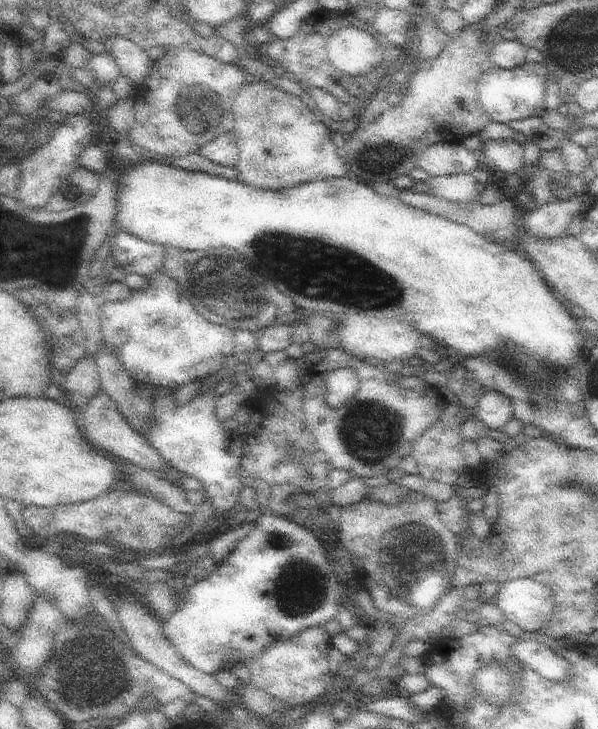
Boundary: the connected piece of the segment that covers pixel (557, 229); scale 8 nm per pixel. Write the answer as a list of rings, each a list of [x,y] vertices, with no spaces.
[[[551,197],[544,205],[533,204],[521,214],[522,223],[537,237],[554,239],[569,233],[574,216],[580,216],[580,197],[558,200]]]

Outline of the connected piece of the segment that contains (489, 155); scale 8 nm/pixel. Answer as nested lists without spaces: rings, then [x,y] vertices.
[[[489,139],[479,153],[484,165],[494,167],[509,175],[524,168],[524,145],[515,139],[496,141]]]

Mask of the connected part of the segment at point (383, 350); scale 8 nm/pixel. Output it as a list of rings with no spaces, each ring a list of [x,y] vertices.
[[[360,312],[345,313],[339,320],[337,338],[340,348],[356,358],[377,358],[378,360],[393,366],[408,362],[417,356],[422,335],[409,323],[398,319],[380,318],[380,316],[364,315]]]

